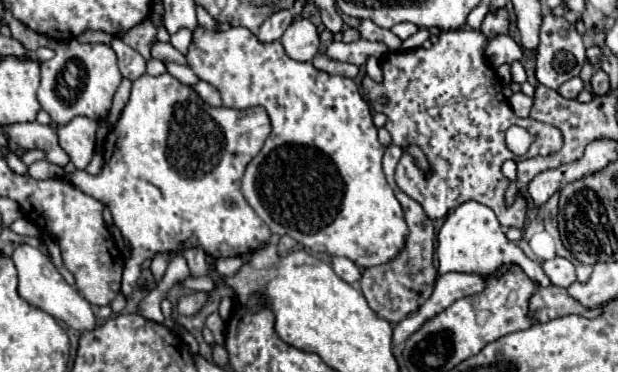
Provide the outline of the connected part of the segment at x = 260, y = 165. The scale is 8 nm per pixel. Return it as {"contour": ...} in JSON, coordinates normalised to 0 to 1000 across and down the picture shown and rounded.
{"contour":[[[320,67],[320,83],[311,89],[311,116],[307,132],[301,142],[301,175],[320,202],[320,212],[346,228],[356,245],[359,261],[359,282],[362,288],[382,288],[382,293],[398,293],[398,288],[411,288],[411,282],[424,282],[440,325],[440,358],[434,368],[434,379],[427,384],[424,406],[401,438],[398,465],[392,476],[392,524],[398,530],[398,540],[405,546],[405,556],[414,567],[414,578],[434,605],[434,616],[440,626],[450,632],[469,632],[472,642],[479,642],[482,653],[489,653],[492,664],[498,664],[508,680],[528,680],[528,685],[550,685],[550,691],[563,691],[570,707],[576,707],[583,723],[592,718],[605,718],[605,712],[618,712],[631,696],[638,696],[647,669],[654,664],[657,648],[657,594],[650,583],[650,556],[644,546],[644,535],[638,530],[631,497],[621,481],[621,460],[618,460],[618,417],[625,406],[625,395],[612,379],[608,363],[608,336],[602,331],[602,298],[595,272],[586,261],[583,234],[576,228],[573,212],[563,207],[550,207],[550,202],[534,202],[524,191],[515,191],[502,164],[495,169],[482,169],[476,159],[469,159],[456,126],[453,110],[443,116],[424,116],[417,110],[417,99],[411,89],[405,89],[398,73],[372,73],[366,83],[337,83],[330,73]]]}

